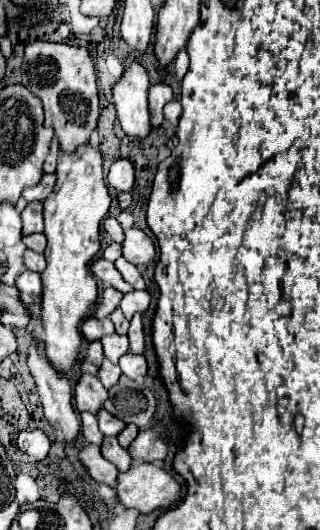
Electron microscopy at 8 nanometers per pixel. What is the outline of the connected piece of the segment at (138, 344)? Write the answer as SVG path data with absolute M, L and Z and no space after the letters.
M141 314L133 316L127 336L129 336L129 342L131 342L131 352L133 354L143 354L143 350L145 350L145 326L143 326L143 316Z

